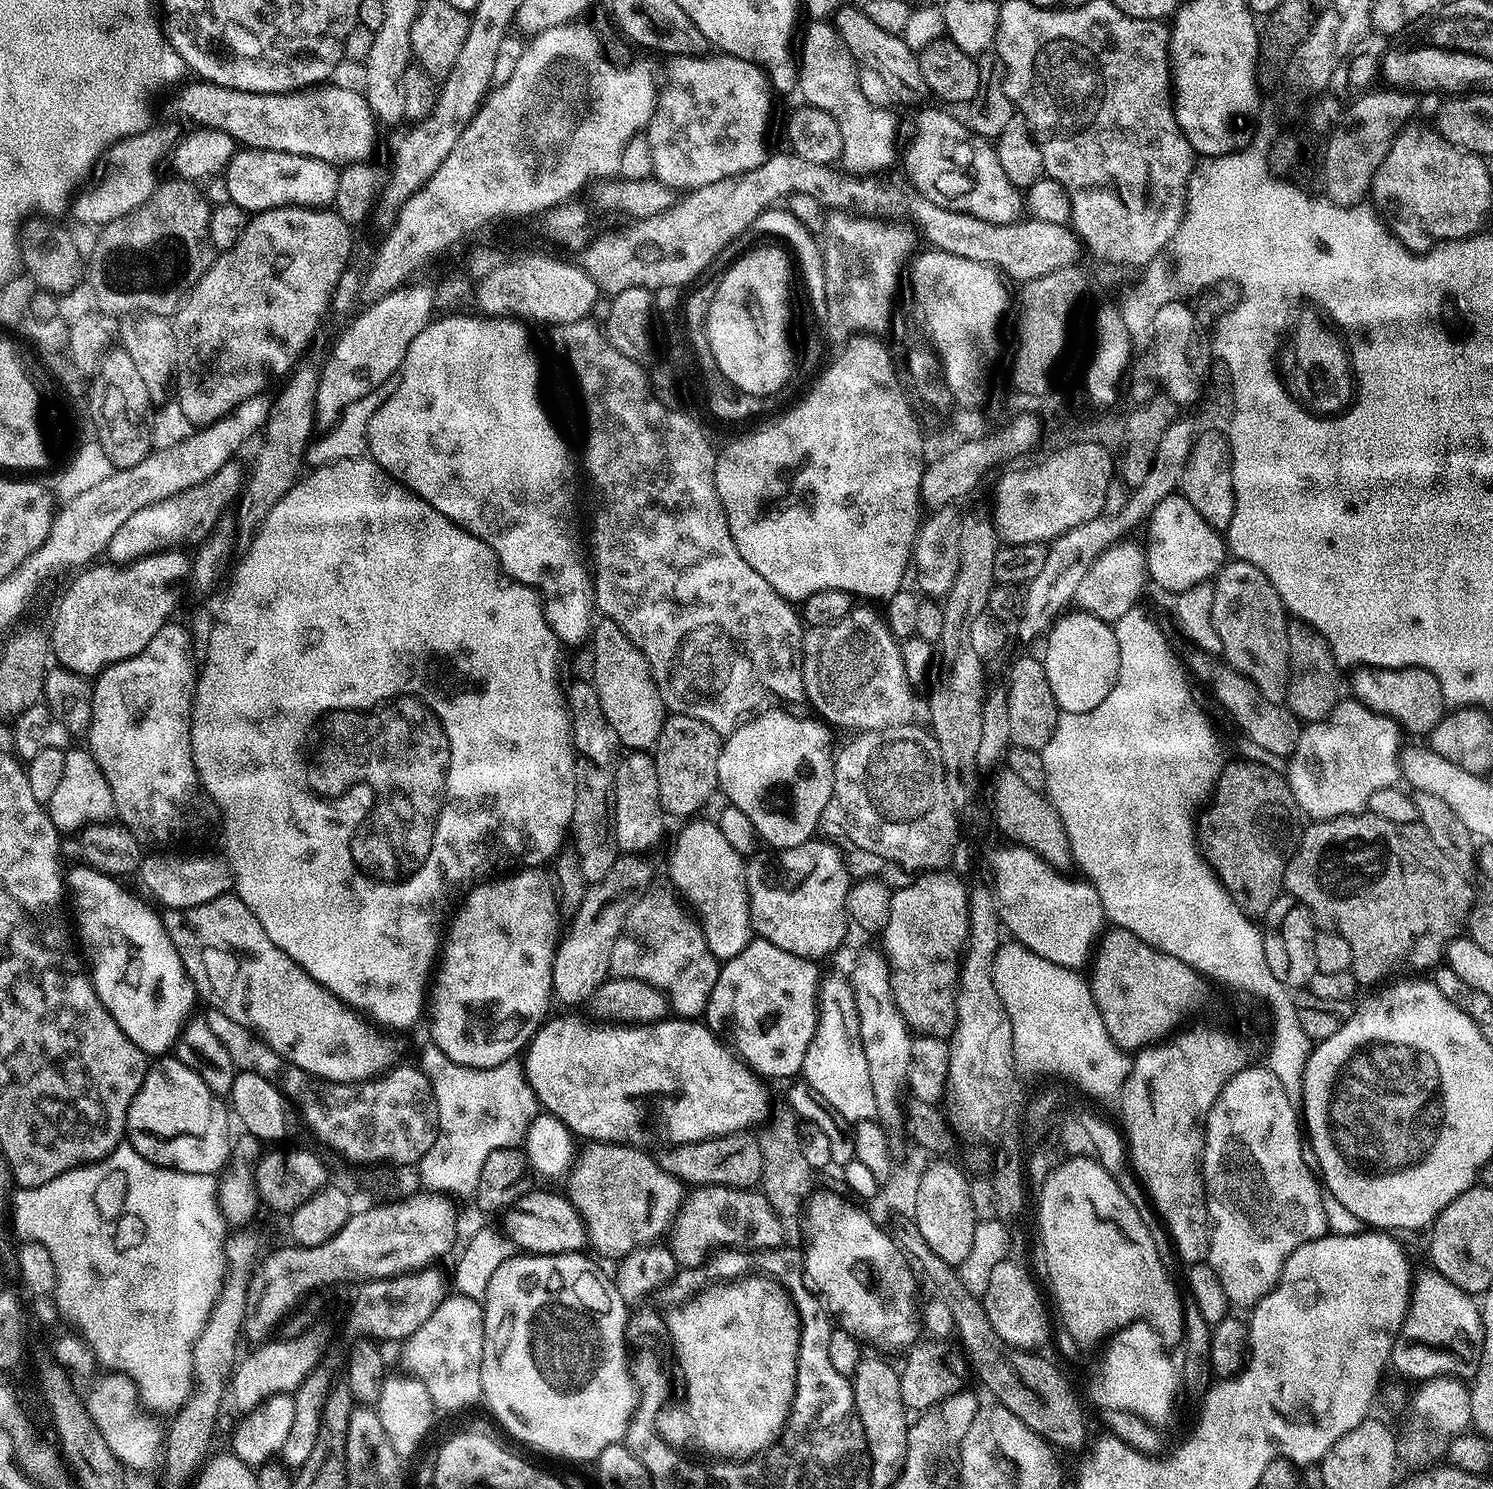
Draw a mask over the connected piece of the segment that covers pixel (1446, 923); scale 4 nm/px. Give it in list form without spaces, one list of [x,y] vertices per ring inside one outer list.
[[[1363,810],[1354,816],[1335,816],[1333,820],[1318,820],[1309,823],[1307,826],[1309,828],[1301,836],[1299,833],[1298,843],[1295,845],[1292,857],[1288,860],[1286,874],[1284,875],[1284,887],[1287,895],[1294,897],[1299,904],[1305,904],[1309,912],[1321,925],[1327,926],[1333,932],[1337,932],[1351,946],[1352,966],[1350,971],[1353,981],[1357,985],[1376,983],[1376,985],[1379,985],[1381,982],[1392,978],[1387,978],[1387,976],[1392,976],[1395,972],[1404,972],[1400,974],[1420,974],[1423,973],[1420,972],[1423,968],[1435,969],[1441,963],[1449,942],[1461,935],[1463,928],[1460,927],[1463,924],[1465,927],[1473,904],[1472,894],[1467,886],[1460,880],[1452,881],[1448,877],[1447,870],[1440,865],[1442,863],[1440,851],[1438,846],[1434,846],[1434,838],[1430,838],[1430,834],[1424,829],[1424,825],[1419,822],[1414,824],[1389,822],[1387,818],[1378,818],[1372,812]]]

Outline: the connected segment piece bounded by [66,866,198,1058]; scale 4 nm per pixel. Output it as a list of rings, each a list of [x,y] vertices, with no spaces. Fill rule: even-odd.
[[[87,866],[69,867],[66,872],[66,888],[70,893],[71,903],[72,900],[76,903],[74,924],[78,929],[78,940],[81,945],[84,943],[88,947],[86,960],[90,965],[92,985],[96,988],[98,998],[106,1006],[114,1022],[122,1026],[126,1038],[130,1038],[134,1046],[138,1046],[149,1057],[160,1058],[179,1040],[184,1025],[193,1015],[192,1007],[198,1004],[198,993],[194,982],[188,977],[188,971],[184,968],[168,929],[164,927],[161,913],[147,908],[138,897],[131,896],[120,884],[123,883],[119,879]]]

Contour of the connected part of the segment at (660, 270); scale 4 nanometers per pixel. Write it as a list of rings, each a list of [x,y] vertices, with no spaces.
[[[748,173],[719,179],[704,187],[691,189],[668,210],[654,216],[639,219],[634,227],[622,232],[612,232],[596,239],[582,254],[580,266],[597,289],[608,296],[621,293],[622,290],[634,288],[670,288],[692,281],[702,273],[708,264],[722,251],[732,239],[742,232],[748,232],[752,223],[740,214],[740,184],[748,178]]]

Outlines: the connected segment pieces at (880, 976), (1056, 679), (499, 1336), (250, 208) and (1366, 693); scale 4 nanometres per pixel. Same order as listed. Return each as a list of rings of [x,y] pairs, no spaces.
[[[879,951],[864,952],[856,960],[850,975],[852,997],[860,1015],[862,1050],[866,1054],[866,1067],[870,1069],[870,1086],[874,1086],[876,1116],[881,1121],[896,1120],[905,1115],[906,1089],[909,1087],[908,1066],[910,1048],[906,1044],[910,1029],[893,1002],[888,985],[888,963]]]
[[[1068,610],[1048,633],[1042,663],[1051,699],[1064,712],[1088,712],[1104,697],[1113,679],[1118,648],[1115,631],[1105,621],[1083,610]]]
[[[577,1250],[575,1252],[546,1252],[543,1254],[513,1254],[508,1260],[502,1262],[493,1274],[490,1276],[489,1284],[485,1288],[482,1297],[482,1347],[480,1349],[480,1391],[482,1393],[483,1403],[488,1403],[490,1411],[496,1415],[496,1420],[513,1436],[516,1440],[521,1440],[524,1444],[533,1444],[536,1448],[541,1448],[548,1456],[561,1456],[564,1460],[588,1460],[588,1462],[595,1461],[597,1456],[602,1454],[602,1450],[606,1450],[606,1446],[613,1443],[614,1436],[612,1436],[612,1427],[616,1424],[616,1395],[622,1390],[628,1389],[628,1380],[624,1380],[624,1367],[622,1367],[622,1360],[625,1352],[620,1345],[620,1319],[617,1309],[616,1312],[612,1309],[612,1300],[608,1297],[608,1292],[604,1289],[602,1281],[596,1277],[596,1272],[592,1269],[592,1264],[583,1256],[583,1251]]]
[[[265,151],[264,156],[233,155],[228,163],[227,199],[249,214],[265,212],[268,208],[320,208],[335,201],[340,173],[337,165],[318,158],[292,155],[288,152]]]
[[[1367,666],[1357,667],[1357,672],[1352,676],[1351,695],[1360,703],[1365,704],[1370,710],[1381,712],[1395,720],[1405,733],[1412,736],[1427,737],[1433,726],[1442,719],[1446,712],[1444,699],[1440,696],[1440,687],[1436,679],[1424,668],[1370,668]]]

